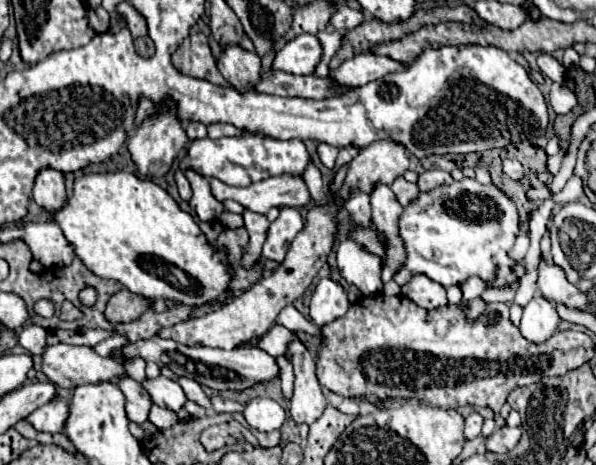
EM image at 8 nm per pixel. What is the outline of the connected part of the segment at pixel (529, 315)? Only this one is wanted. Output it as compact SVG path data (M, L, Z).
M535 295L523 307L523 317L521 317L519 329L525 339L529 339L533 343L543 343L557 331L559 321L561 319L559 319L555 307L541 295Z

